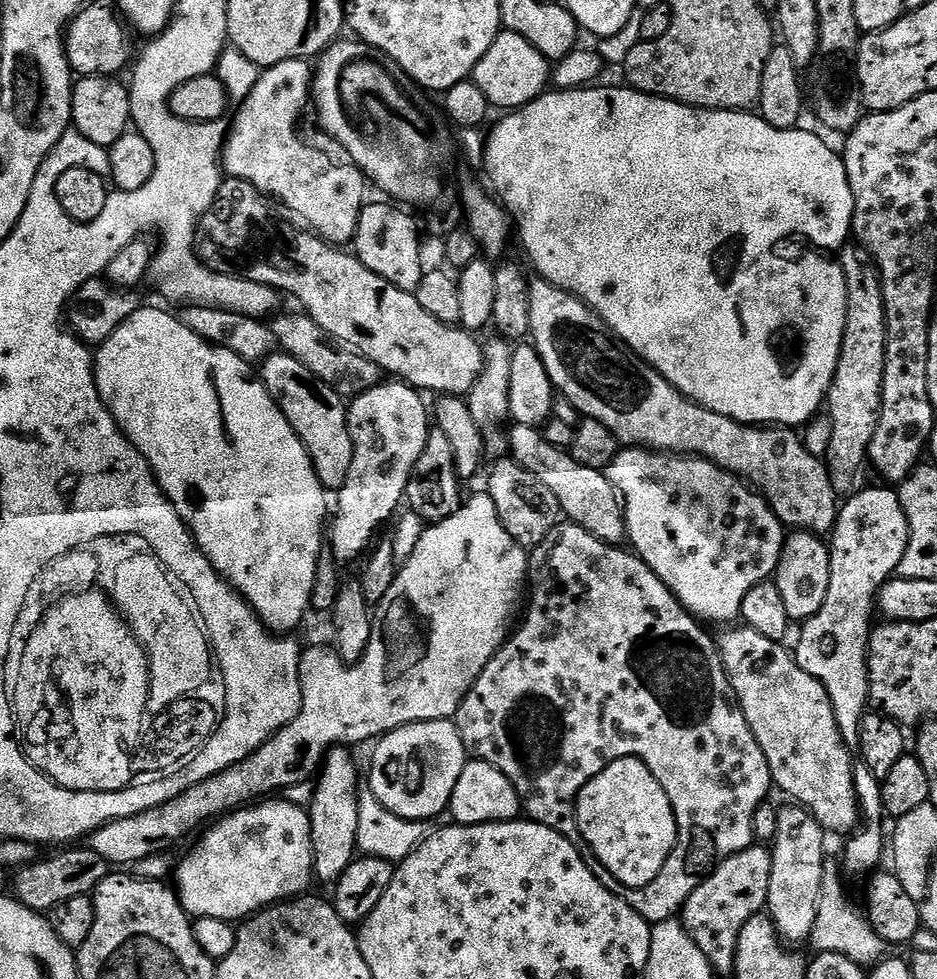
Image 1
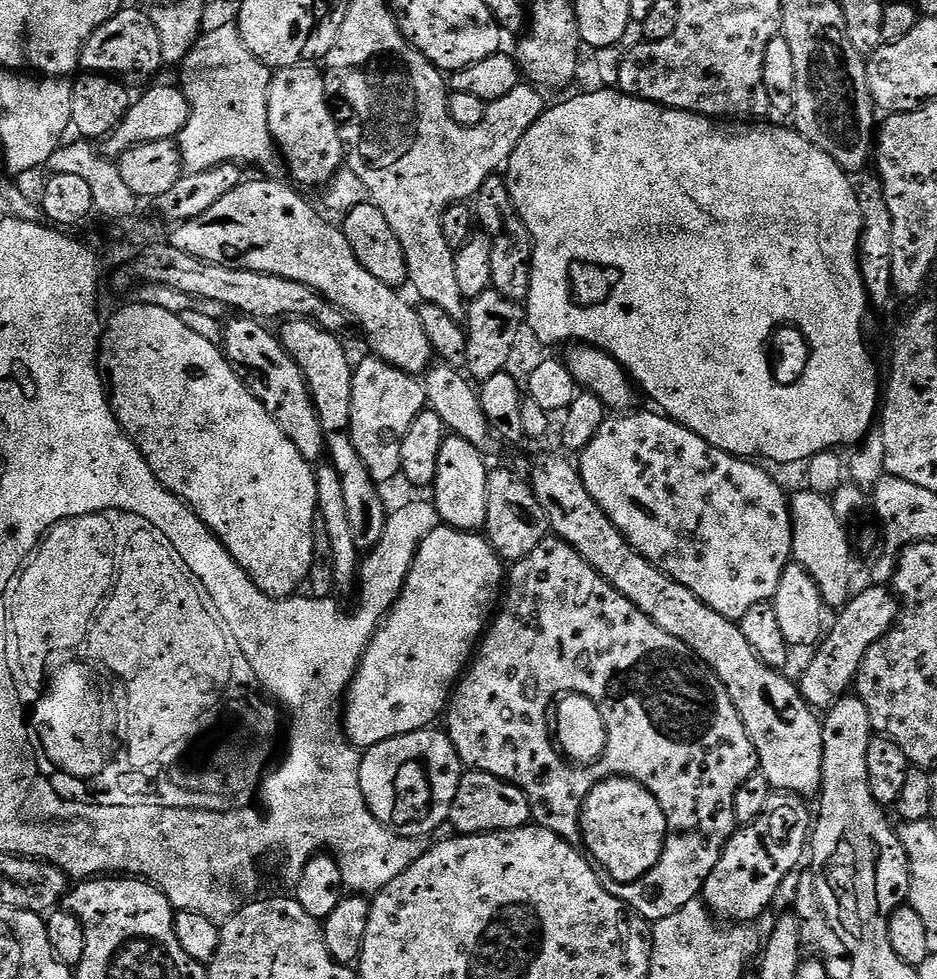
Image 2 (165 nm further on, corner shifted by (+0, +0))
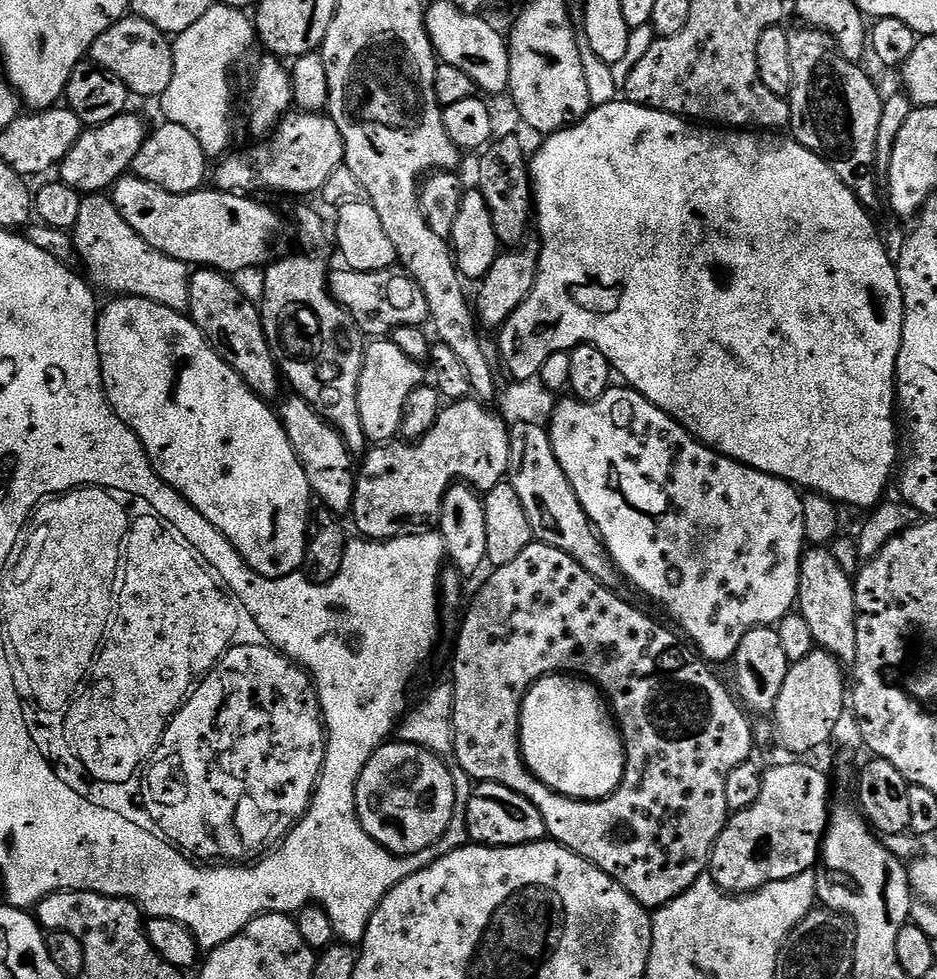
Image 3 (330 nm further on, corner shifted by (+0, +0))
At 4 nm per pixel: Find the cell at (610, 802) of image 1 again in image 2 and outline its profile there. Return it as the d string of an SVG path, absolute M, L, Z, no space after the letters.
M612 777L594 786L580 815L583 847L591 859L616 882L632 884L657 865L668 836L665 812L657 799L636 780Z

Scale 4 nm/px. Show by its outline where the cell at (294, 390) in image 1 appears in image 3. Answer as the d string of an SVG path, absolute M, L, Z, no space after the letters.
M197 267L196 272L187 277L187 315L200 327L201 334L208 339L208 345L222 357L230 367L246 382L254 395L265 402L280 392L282 373L264 337L264 327L260 325L260 310L236 289L231 275L218 272L215 268Z

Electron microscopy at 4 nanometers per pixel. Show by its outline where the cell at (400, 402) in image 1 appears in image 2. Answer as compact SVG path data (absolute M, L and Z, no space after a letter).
M368 354L361 364L355 365L352 374L352 397L350 398L350 434L354 442L354 450L358 450L358 455L362 457L362 462L366 462L366 470L377 482L392 480L395 476L401 475L402 464L402 444L406 442L406 434L418 418L420 412L425 411L428 399L424 393L423 383L415 375L398 370L390 366L384 360L378 360L375 356Z

